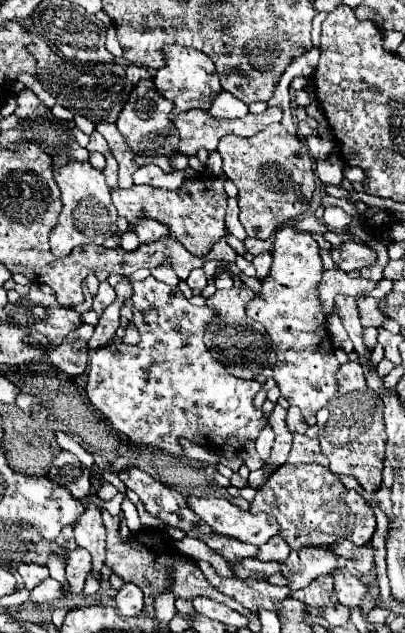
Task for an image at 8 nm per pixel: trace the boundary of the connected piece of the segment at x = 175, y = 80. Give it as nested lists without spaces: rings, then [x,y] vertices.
[[[170,45],[164,51],[164,61],[166,61],[166,67],[156,73],[154,85],[162,97],[170,99],[176,105],[176,111],[188,111],[194,107],[208,109],[212,105],[214,97],[222,91],[220,79],[216,75],[216,67],[206,53],[192,49],[192,47]]]

